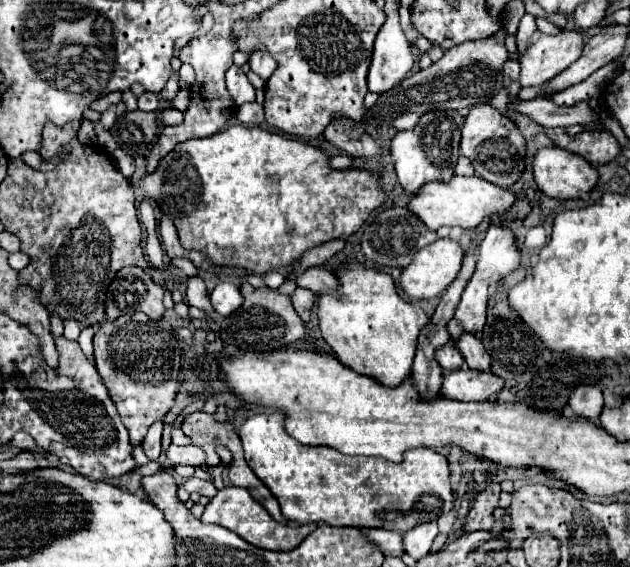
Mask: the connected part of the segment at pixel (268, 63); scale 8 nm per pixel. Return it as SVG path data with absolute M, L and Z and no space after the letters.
M254 48L250 54L250 68L260 74L264 80L270 78L270 74L276 70L276 60L272 58L272 54L268 54L262 48Z

